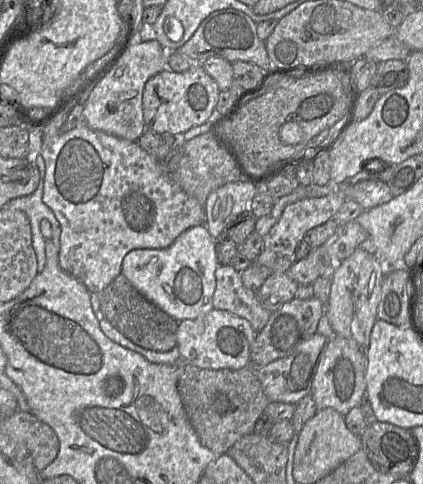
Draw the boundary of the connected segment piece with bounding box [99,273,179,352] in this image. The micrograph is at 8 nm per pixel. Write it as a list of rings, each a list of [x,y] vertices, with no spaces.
[[[122,273],[99,293],[99,301],[100,318],[106,318],[136,345],[157,352],[167,352],[176,347],[179,321],[145,298]]]

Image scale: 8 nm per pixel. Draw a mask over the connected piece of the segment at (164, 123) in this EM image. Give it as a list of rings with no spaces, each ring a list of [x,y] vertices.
[[[202,65],[183,72],[168,68],[152,76],[145,84],[142,107],[145,128],[157,133],[183,135],[194,126],[205,123],[216,107],[219,88]]]

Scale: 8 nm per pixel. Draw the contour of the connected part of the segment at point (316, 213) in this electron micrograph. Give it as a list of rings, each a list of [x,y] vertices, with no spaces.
[[[345,182],[338,185],[337,189],[325,196],[307,197],[291,203],[285,207],[279,220],[263,237],[264,245],[256,261],[265,266],[270,274],[286,273],[294,261],[294,251],[299,242],[303,240],[305,233],[332,219],[345,201]]]

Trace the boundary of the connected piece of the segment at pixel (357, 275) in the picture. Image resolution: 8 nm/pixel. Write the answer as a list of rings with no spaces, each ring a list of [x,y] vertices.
[[[356,248],[334,269],[326,304],[326,316],[334,334],[354,340],[366,352],[370,333],[377,319],[377,307],[381,293],[383,274],[377,259],[367,251]]]

